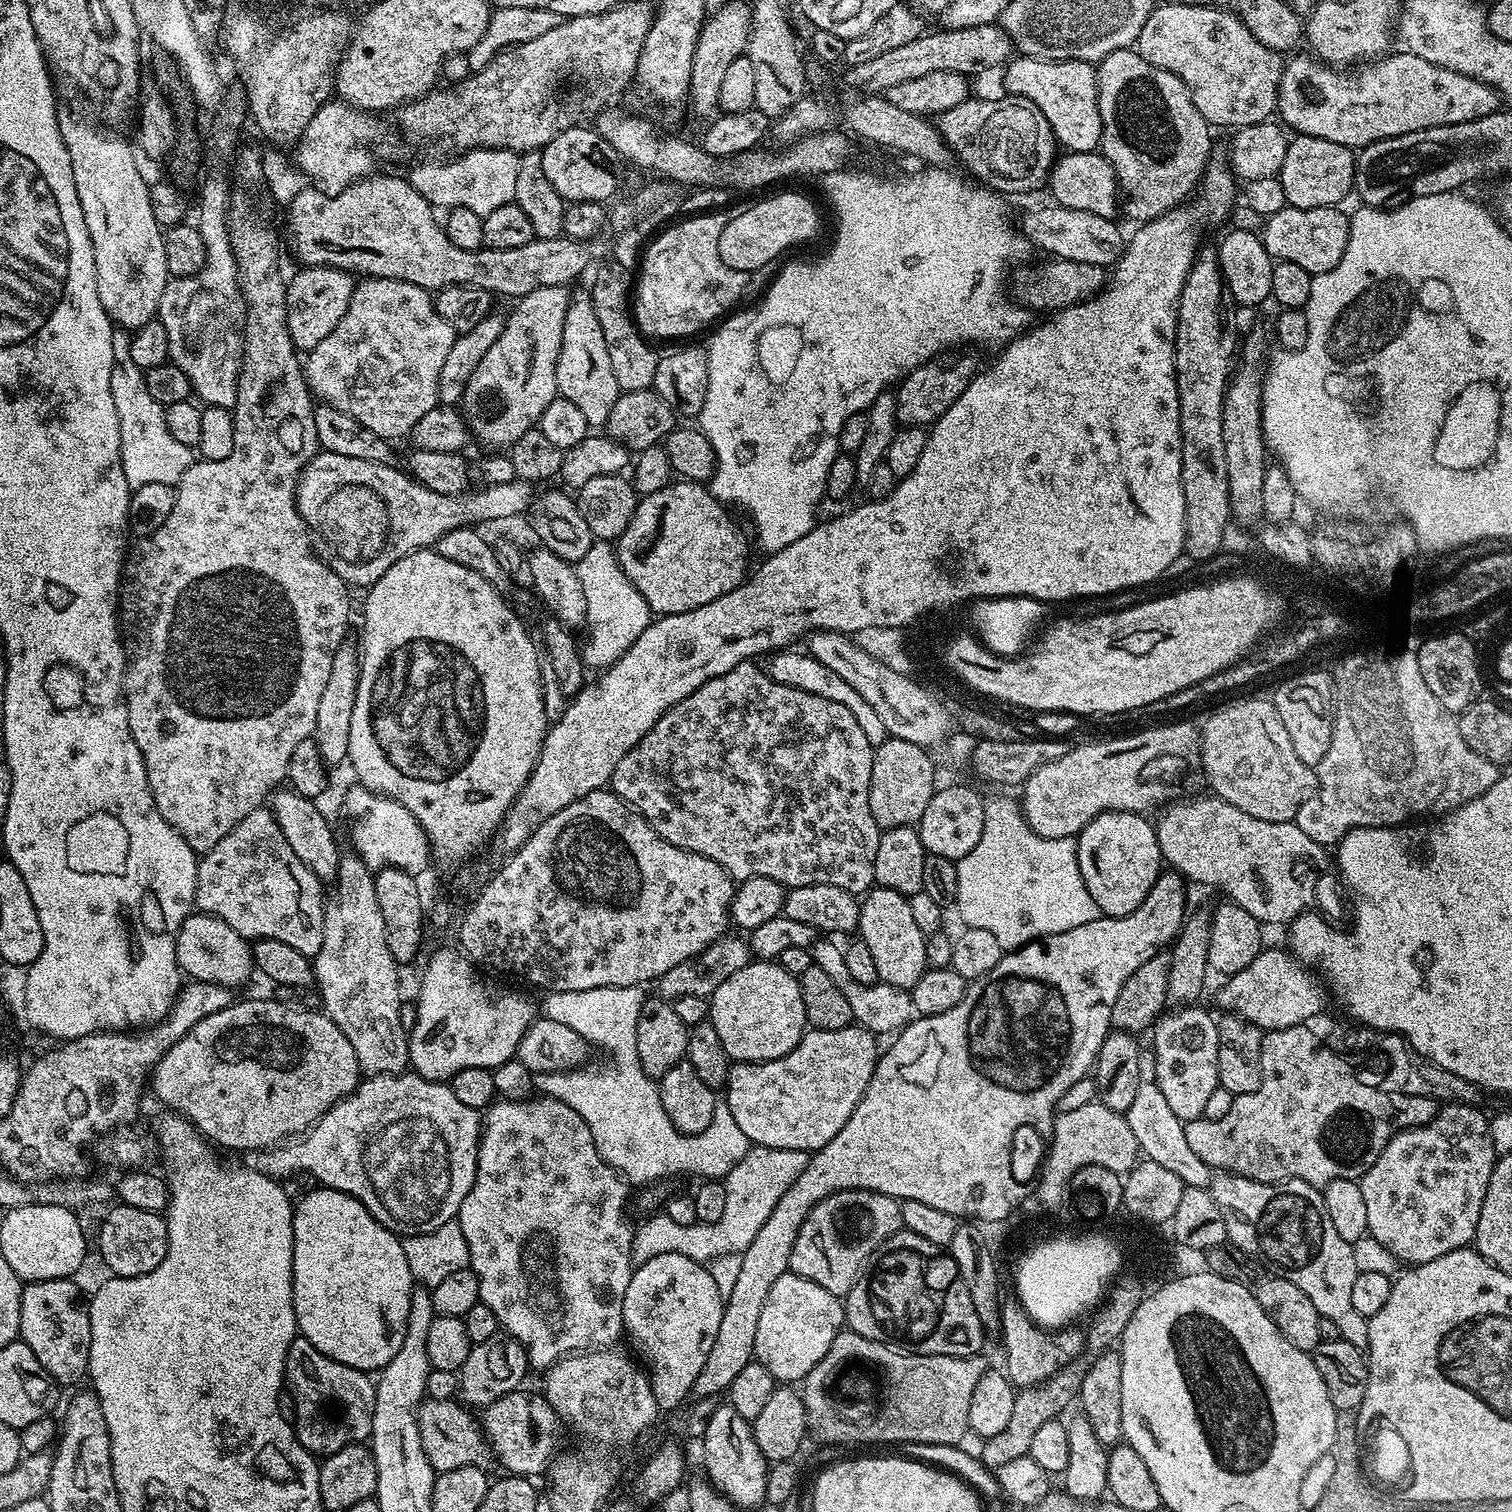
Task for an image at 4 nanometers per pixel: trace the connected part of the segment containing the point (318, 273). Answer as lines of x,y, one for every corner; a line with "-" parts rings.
304,266
296,277
287,281
284,297
286,298
286,326
290,330
292,344
301,353
307,354
338,326
346,306
350,304
352,291
357,281
353,273
344,272
341,268
330,266

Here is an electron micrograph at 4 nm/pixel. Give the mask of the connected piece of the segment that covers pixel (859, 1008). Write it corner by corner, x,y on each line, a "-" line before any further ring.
817,939
810,949
812,961
833,979
834,986
837,986
838,990
845,995
846,1002
850,1005
853,1021
859,1027
878,1036
886,1032
895,1033
905,1024
911,1023
915,1013
911,993
907,989
894,987
881,981
870,985
861,985
860,982
856,982
848,972
843,947
830,940
833,939

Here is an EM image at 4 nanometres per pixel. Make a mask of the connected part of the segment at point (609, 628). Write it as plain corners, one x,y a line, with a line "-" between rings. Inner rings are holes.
611,543
589,544
575,570
585,591
586,612
582,624
588,627
588,641
582,644
582,659
589,669
603,670
634,646
638,634
642,634
650,623
650,609
646,598
638,594
630,578
621,570

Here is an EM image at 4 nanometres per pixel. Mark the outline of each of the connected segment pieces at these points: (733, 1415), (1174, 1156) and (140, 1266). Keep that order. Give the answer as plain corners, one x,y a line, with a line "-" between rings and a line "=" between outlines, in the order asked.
717,1405
704,1435
705,1442
707,1441
704,1448
704,1466
708,1474
707,1479
719,1493
737,1507
750,1508
765,1501
769,1467
768,1461
752,1439
749,1429
744,1428
744,1431
739,1433
722,1426
722,1424
741,1425
742,1423
742,1418
731,1405
=
1154,1080
1141,1081
1130,1110
1124,1115
1127,1118
1127,1125
1130,1126
1140,1146
1141,1153
1147,1159
1178,1175
1185,1187
1200,1187
1200,1180
1204,1180
1204,1170
1200,1168
1202,1160
1187,1145
1185,1123
1174,1114
1174,1110
1168,1105
1161,1088
=
117,1203
116,1208
109,1207
104,1221
100,1224
100,1256
109,1268
111,1275
116,1278
129,1280
142,1274
150,1274
166,1258
168,1249
168,1221
159,1212
150,1210
134,1210
134,1206

